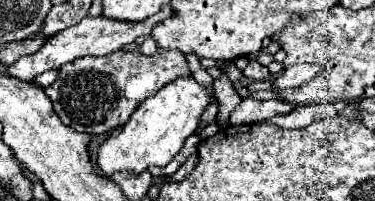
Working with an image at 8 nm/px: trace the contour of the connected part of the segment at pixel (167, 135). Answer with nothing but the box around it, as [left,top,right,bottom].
[97,77,213,179]

